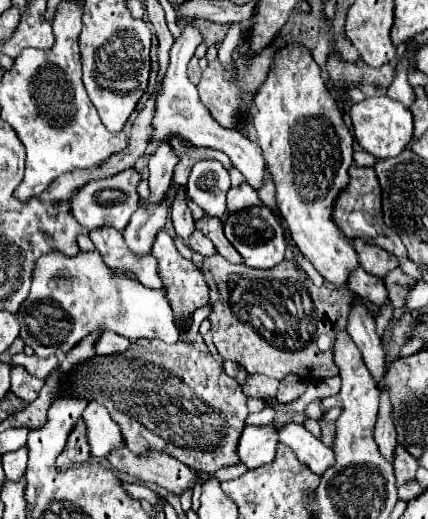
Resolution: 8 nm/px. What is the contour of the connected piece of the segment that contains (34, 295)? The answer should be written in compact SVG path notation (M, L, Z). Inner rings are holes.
M59 250L43 254L33 268L31 290L17 312L17 320L21 324L19 338L41 358L67 354L85 336L105 330L121 334L131 342L157 338L175 344L179 340L165 290L153 290L125 274L117 274L105 266L97 250L79 250L75 256L67 256Z

